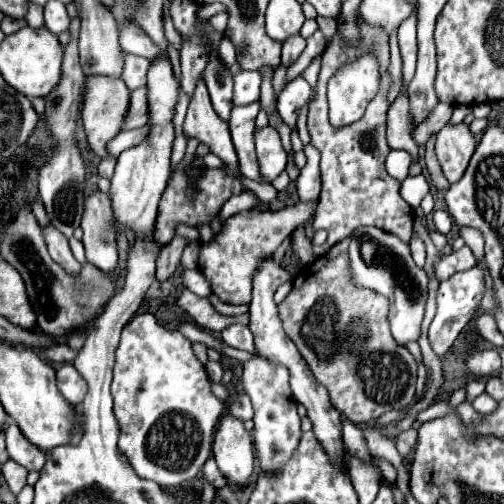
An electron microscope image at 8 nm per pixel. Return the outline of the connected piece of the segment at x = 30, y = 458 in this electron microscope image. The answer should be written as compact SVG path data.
M9 422L5 434L7 434L7 452L9 452L11 460L25 466L27 470L43 468L45 454L25 440L25 436L19 432L19 426L15 422Z

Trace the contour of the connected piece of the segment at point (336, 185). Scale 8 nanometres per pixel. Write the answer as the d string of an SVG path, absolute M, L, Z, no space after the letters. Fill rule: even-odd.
M361 16L357 18L357 26L361 32L361 46L345 46L339 32L333 36L331 44L325 48L321 54L321 70L319 70L319 82L317 82L317 94L315 102L309 104L309 136L311 144L321 152L321 180L323 180L323 190L319 196L319 206L313 222L313 230L327 230L329 232L329 246L337 244L339 240L351 236L353 228L357 226L377 226L385 232L391 232L399 236L405 244L409 244L411 234L413 234L413 212L411 206L401 198L399 186L401 182L391 178L385 170L385 158L389 154L389 144L385 136L385 116L389 110L389 84L391 76L387 72L389 68L389 36L383 32L383 28L367 24ZM369 44L375 46L379 66L381 66L381 90L375 96L375 100L369 102L365 114L361 120L335 128L329 122L327 116L327 82L335 74L337 66L343 64L345 60L353 60L367 48Z

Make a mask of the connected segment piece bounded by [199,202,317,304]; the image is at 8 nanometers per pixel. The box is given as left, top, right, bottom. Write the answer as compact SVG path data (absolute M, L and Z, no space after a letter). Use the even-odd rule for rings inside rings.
M297 202L295 206L285 206L277 212L271 210L247 210L231 216L223 224L223 232L217 234L209 244L201 244L199 270L207 276L213 294L227 304L249 304L251 302L251 282L255 268L265 256L273 254L283 240L287 240L299 224L305 224L315 212L317 202Z

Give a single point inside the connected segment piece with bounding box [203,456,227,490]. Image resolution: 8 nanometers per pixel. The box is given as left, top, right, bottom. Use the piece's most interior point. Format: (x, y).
(210, 471)

